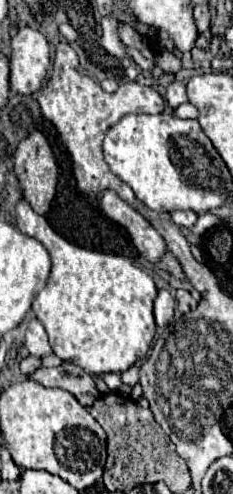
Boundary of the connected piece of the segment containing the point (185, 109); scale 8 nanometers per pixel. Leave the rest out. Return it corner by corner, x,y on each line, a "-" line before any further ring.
183,103
175,109
175,115
181,117
181,119
199,119
199,111
197,107
193,107
191,103

